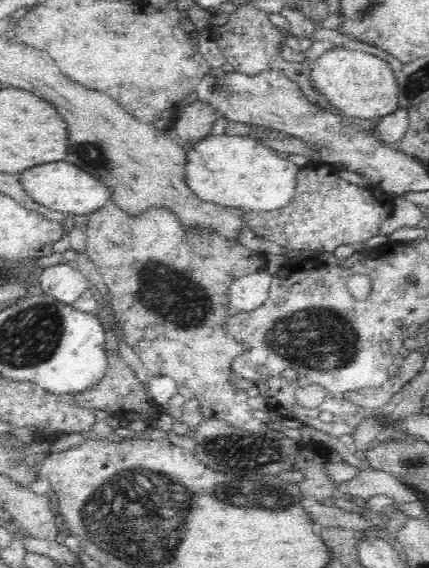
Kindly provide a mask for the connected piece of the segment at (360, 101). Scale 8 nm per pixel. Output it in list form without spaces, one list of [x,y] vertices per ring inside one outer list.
[[[339,45],[322,54],[320,58],[310,64],[309,69],[312,85],[326,96],[330,104],[336,107],[336,111],[357,123],[367,124],[397,110],[396,72],[385,60],[381,60],[373,54],[349,50]]]

